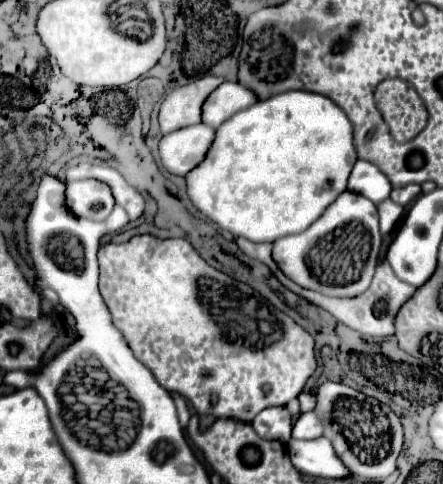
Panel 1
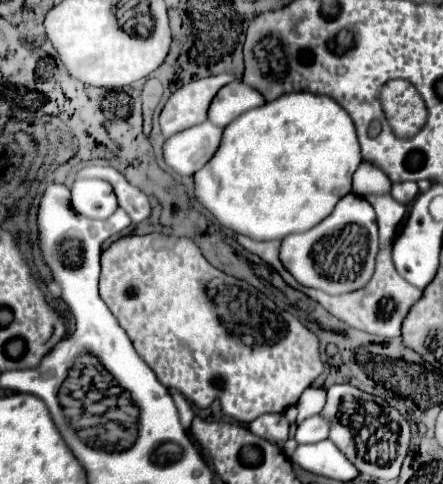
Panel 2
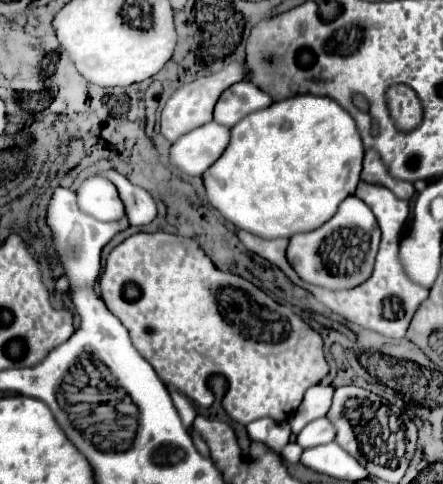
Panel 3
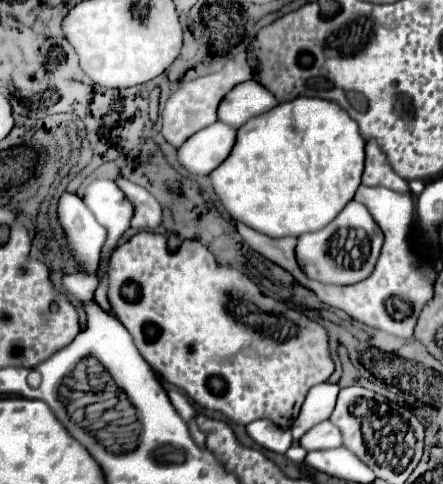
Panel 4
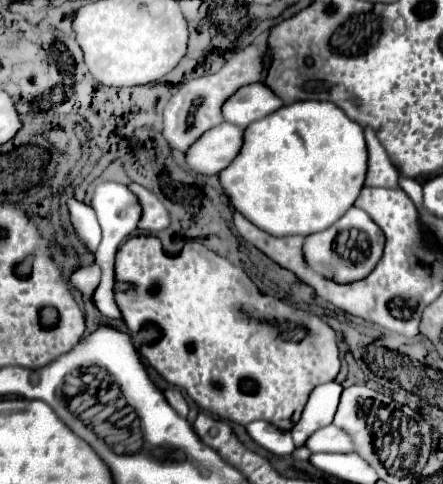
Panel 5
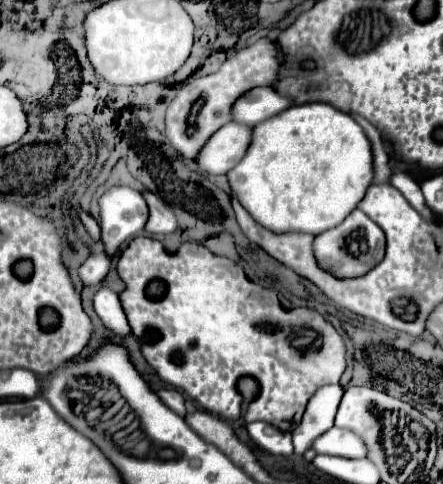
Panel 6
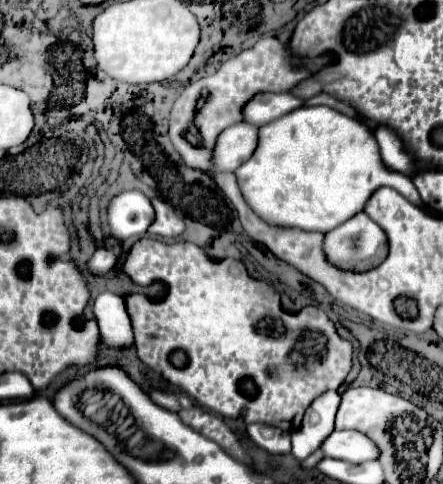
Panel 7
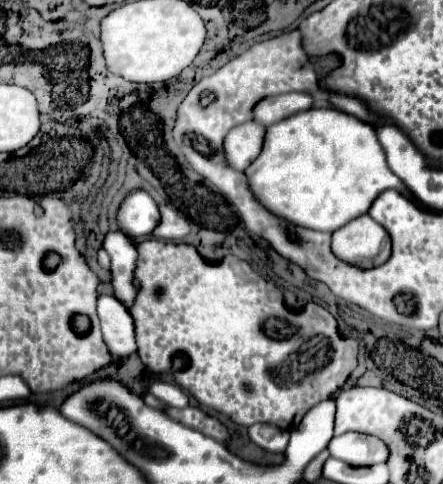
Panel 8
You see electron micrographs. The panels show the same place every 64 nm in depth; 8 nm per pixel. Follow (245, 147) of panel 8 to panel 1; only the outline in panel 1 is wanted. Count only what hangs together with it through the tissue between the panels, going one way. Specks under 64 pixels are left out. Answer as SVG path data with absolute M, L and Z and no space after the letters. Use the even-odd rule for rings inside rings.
M200 122L166 134L160 140L160 158L164 168L170 174L186 176L186 172L194 170L208 154L214 132L214 128L208 128L208 124Z

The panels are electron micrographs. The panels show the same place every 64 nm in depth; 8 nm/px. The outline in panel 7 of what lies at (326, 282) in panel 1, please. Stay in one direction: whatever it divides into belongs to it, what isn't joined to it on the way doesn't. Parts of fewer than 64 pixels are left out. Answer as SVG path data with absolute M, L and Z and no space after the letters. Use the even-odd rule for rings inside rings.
M364 212L352 216L342 226L330 230L324 238L324 252L326 252L328 260L342 270L354 270L354 272L372 270L384 262L388 256L388 250L388 239L384 230L374 220L370 220L368 214L364 214Z

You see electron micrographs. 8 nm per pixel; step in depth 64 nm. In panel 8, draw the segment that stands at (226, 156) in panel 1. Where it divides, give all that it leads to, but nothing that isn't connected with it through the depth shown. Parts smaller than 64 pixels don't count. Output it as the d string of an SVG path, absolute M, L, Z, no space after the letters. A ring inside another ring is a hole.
M312 108L272 124L262 154L244 172L252 192L270 212L324 232L334 232L366 214L376 196L388 188L406 192L386 164L376 128L332 108Z

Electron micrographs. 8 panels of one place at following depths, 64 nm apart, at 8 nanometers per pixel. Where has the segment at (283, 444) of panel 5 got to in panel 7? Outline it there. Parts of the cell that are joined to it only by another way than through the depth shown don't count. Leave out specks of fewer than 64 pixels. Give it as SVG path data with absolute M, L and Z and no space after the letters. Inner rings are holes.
M250 424L248 436L254 444L268 450L270 454L290 454L290 432L272 428L268 424Z

